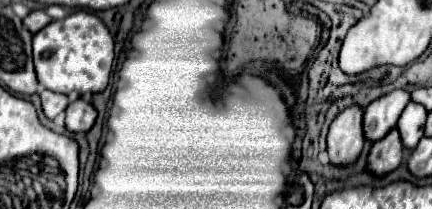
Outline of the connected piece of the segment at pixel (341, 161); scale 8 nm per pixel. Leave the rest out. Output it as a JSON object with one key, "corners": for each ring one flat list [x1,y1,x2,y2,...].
{"corners":[[348,107,330,125,328,131,328,155,336,167,348,167,358,161,364,145,362,109]]}

